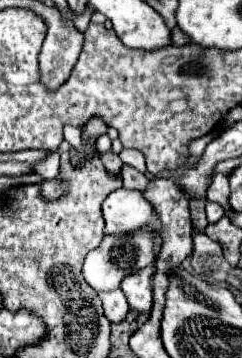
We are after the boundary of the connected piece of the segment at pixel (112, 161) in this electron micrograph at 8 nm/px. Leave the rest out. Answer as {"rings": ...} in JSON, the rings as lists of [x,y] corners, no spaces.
{"rings":[[[114,151],[100,153],[100,161],[102,161],[102,165],[104,165],[108,171],[112,171],[112,173],[118,173],[120,167],[122,167],[122,161],[120,161],[120,157],[118,157]]]}

